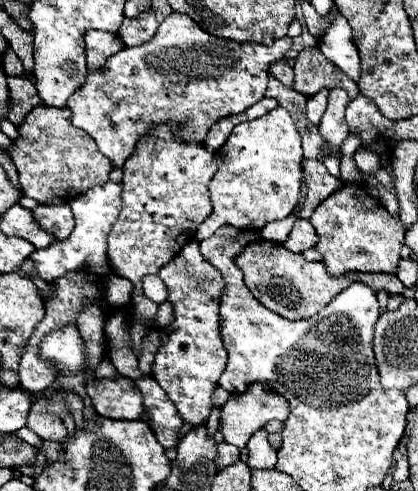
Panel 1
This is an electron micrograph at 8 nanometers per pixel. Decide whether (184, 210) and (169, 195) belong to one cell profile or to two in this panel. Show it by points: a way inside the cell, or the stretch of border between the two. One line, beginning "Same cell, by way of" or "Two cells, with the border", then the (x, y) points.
Same cell, by way of (184, 203)

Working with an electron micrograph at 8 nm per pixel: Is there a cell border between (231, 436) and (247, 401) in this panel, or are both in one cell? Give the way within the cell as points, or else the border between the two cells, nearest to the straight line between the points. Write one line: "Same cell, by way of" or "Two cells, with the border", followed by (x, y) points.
Same cell, by way of (249, 420)

